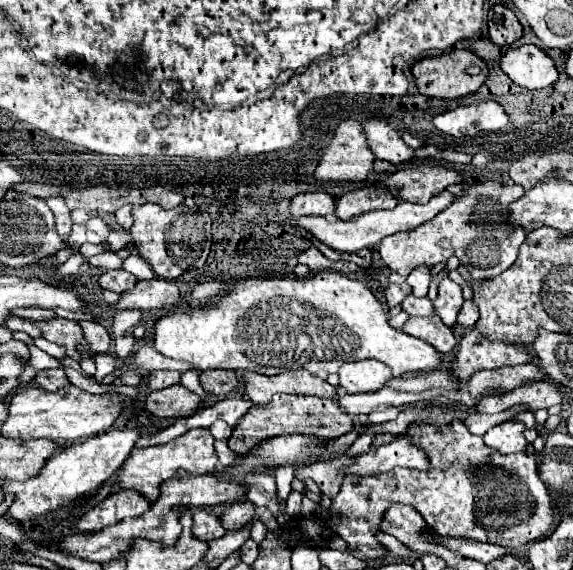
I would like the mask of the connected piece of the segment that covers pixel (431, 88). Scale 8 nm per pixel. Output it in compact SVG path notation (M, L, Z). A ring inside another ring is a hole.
M452 50L452 52L444 52L438 56L428 56L424 60L418 60L412 66L412 72L416 76L416 84L420 94L430 96L430 98L462 98L466 94L476 92L484 82L486 82L486 72L480 76L472 76L468 74L468 68L482 64L482 60L470 52L470 50Z

